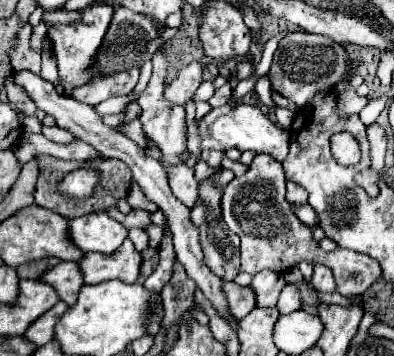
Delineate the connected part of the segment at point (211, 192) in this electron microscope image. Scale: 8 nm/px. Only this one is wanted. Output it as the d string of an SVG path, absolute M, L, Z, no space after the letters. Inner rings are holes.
M204 179L200 183L200 199L198 199L196 207L192 209L190 217L196 223L196 227L200 229L200 243L202 243L206 265L222 281L234 281L238 277L238 273L240 273L240 239L222 221L222 215L220 215L220 197L222 197L222 191L216 189L210 183L210 179Z

